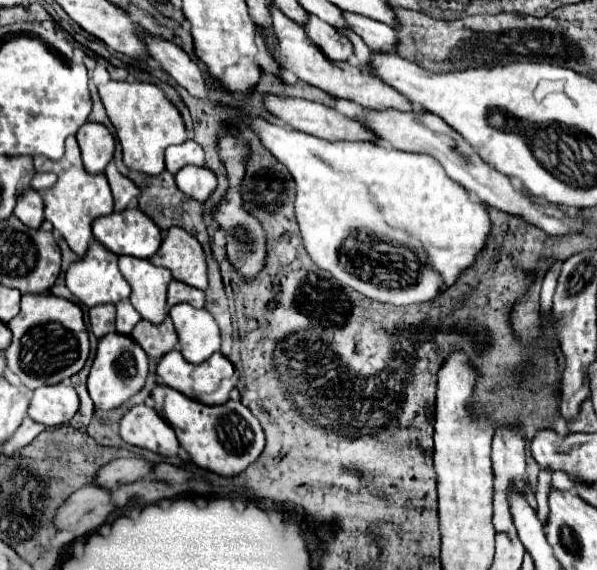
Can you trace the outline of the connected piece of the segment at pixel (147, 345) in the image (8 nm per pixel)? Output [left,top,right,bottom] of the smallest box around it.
[131,317,177,359]

